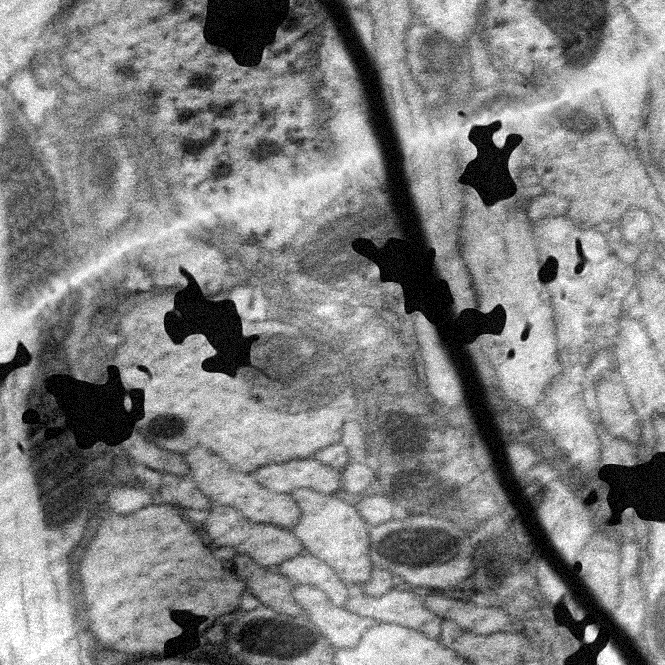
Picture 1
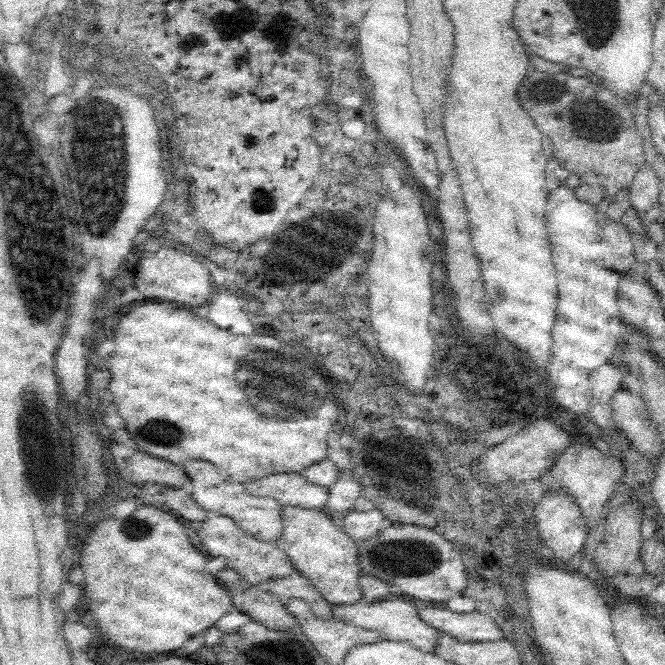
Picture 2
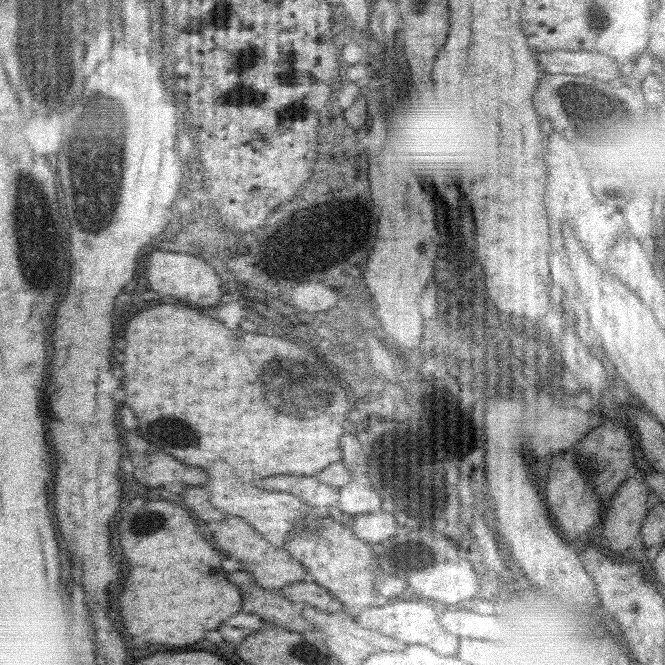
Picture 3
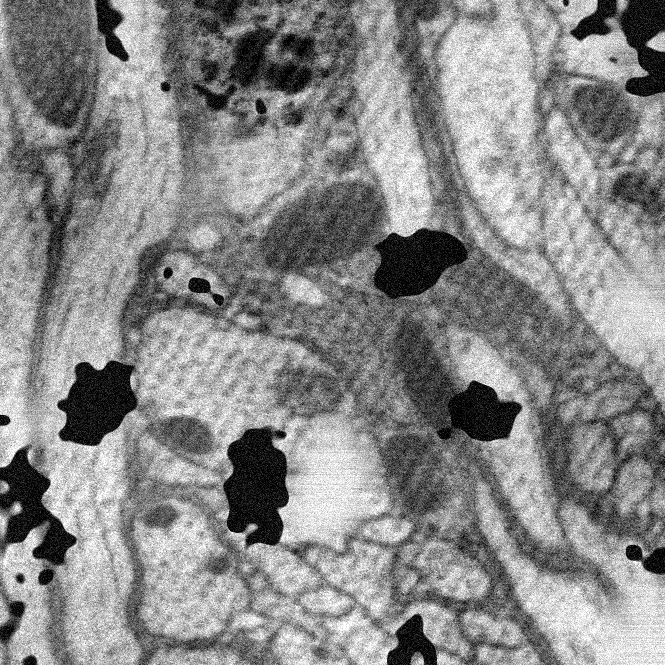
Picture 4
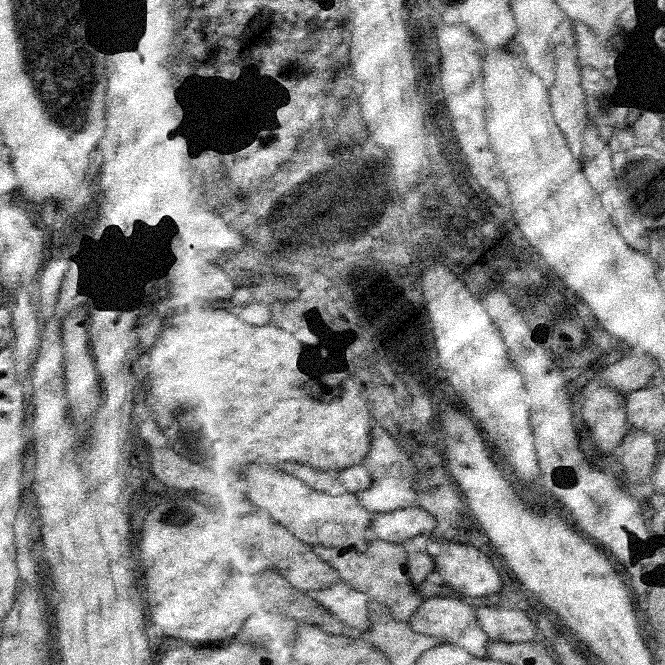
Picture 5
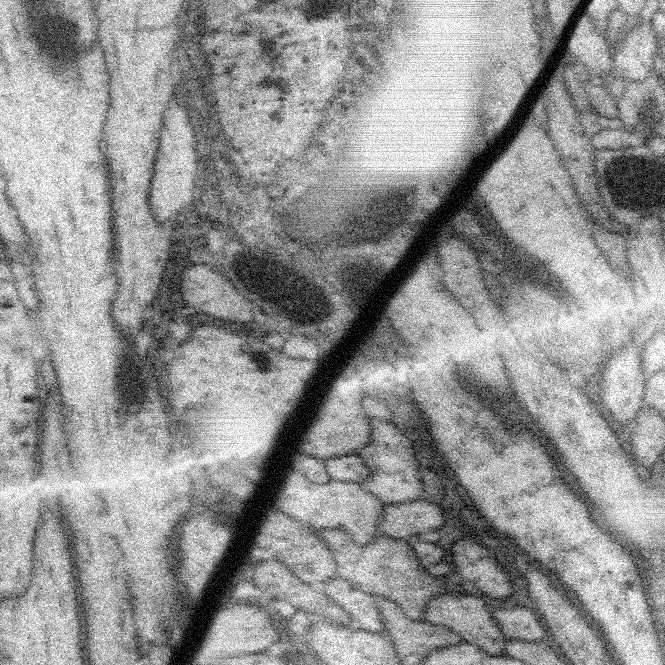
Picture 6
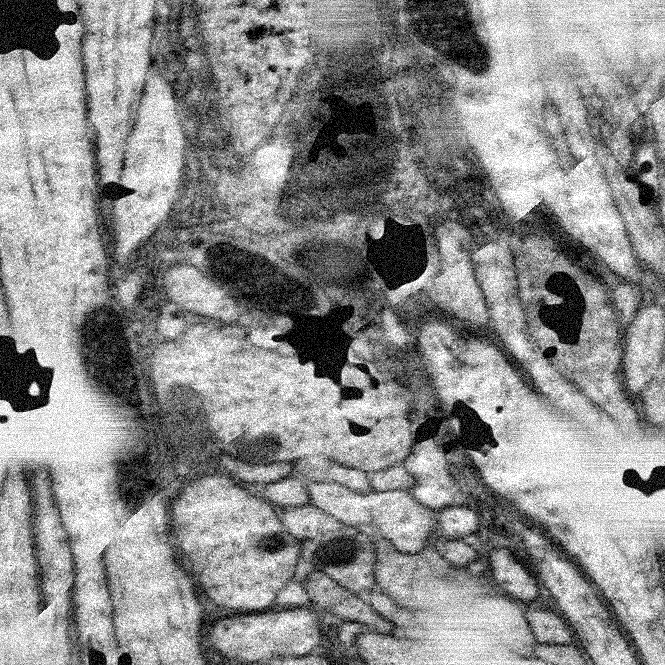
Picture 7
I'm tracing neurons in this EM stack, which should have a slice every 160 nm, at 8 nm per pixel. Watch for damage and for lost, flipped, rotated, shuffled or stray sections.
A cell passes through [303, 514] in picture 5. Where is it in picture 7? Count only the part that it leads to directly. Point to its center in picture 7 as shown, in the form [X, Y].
[397, 515]

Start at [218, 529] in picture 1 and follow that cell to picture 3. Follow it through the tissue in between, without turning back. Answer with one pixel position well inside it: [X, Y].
[273, 569]

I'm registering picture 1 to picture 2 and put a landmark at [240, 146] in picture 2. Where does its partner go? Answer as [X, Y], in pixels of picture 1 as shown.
[247, 142]

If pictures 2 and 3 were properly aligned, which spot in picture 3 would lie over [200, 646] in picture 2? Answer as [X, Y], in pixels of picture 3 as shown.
[200, 646]

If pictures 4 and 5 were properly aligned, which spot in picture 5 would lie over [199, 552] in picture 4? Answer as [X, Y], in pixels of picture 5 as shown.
[202, 559]

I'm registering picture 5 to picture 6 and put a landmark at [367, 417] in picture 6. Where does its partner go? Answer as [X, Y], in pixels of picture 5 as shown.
[383, 431]

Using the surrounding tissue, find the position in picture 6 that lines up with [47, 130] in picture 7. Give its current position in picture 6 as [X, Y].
[60, 128]

